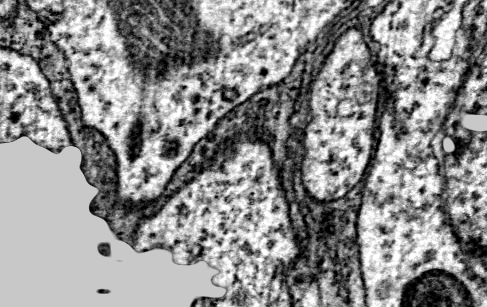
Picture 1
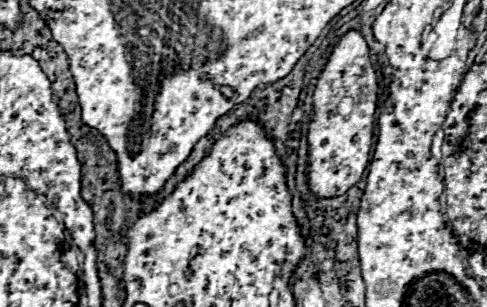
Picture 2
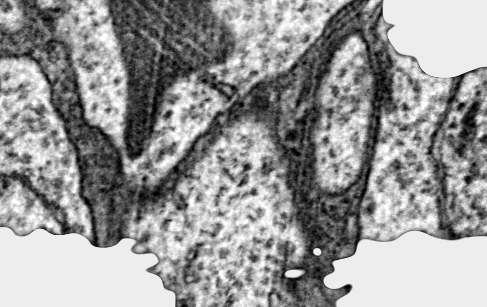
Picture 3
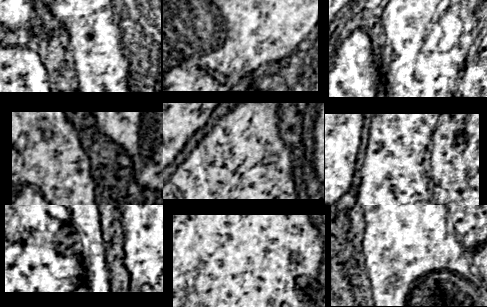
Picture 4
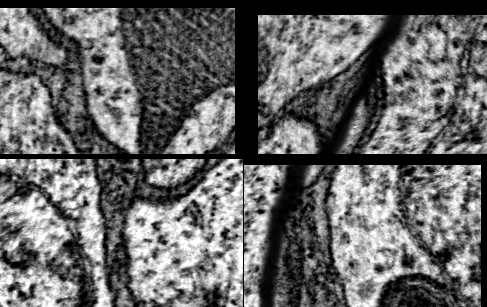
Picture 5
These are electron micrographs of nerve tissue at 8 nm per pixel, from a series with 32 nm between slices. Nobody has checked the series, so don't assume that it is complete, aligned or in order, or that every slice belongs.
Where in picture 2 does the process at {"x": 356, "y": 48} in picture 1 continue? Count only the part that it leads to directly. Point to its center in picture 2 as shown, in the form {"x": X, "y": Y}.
{"x": 340, "y": 138}

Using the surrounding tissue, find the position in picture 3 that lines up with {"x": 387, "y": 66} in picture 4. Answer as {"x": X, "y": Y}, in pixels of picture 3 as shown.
{"x": 383, "y": 72}

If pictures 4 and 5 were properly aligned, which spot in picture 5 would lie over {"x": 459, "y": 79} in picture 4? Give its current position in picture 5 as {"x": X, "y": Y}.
{"x": 460, "y": 96}

